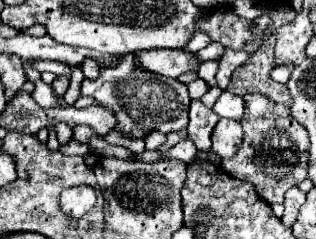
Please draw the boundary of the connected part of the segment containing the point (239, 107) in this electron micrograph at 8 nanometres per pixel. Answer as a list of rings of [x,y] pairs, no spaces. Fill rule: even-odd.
[[[228,90],[222,92],[222,96],[216,100],[214,108],[218,116],[222,118],[232,118],[232,120],[240,120],[242,114],[244,114],[244,98],[242,96],[236,96]]]

